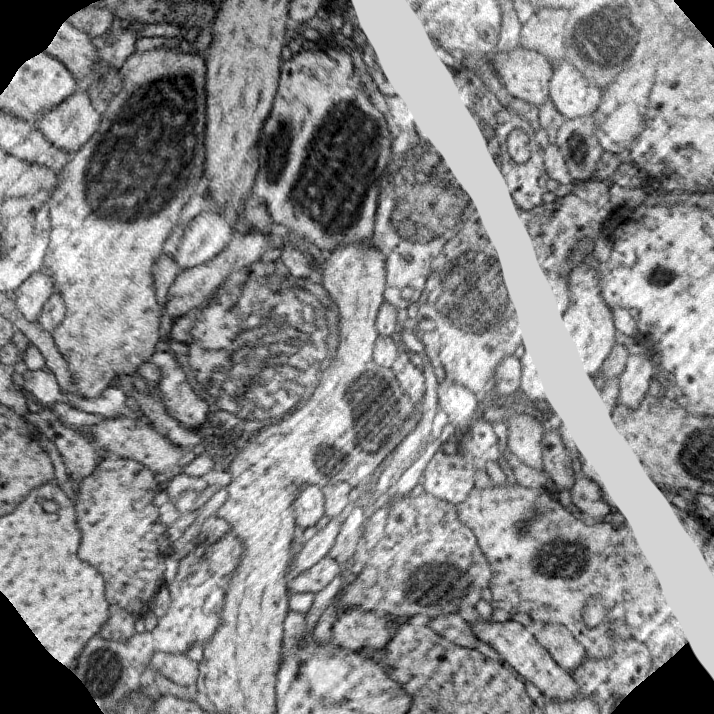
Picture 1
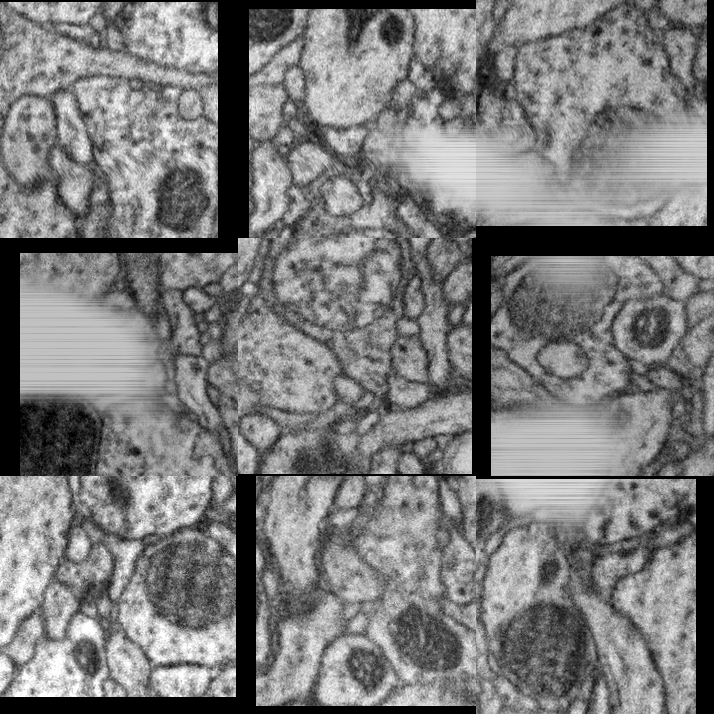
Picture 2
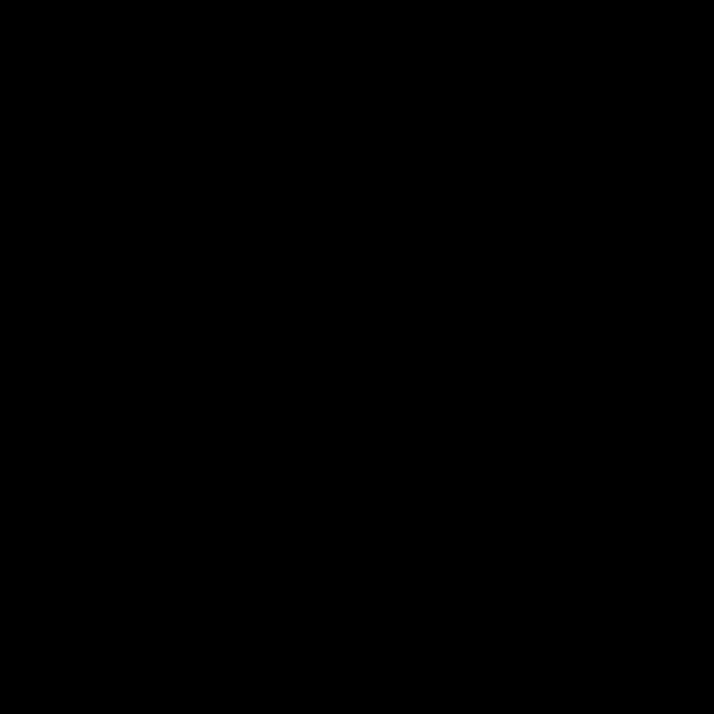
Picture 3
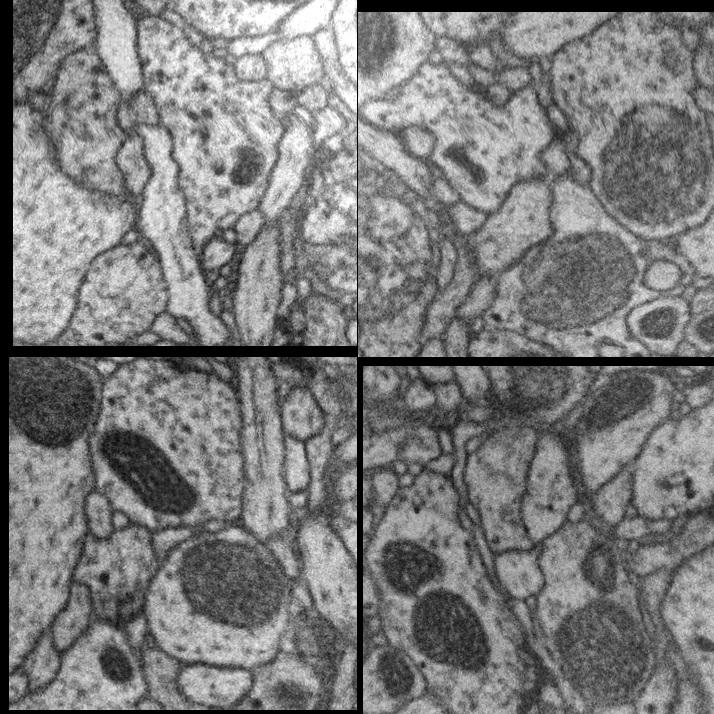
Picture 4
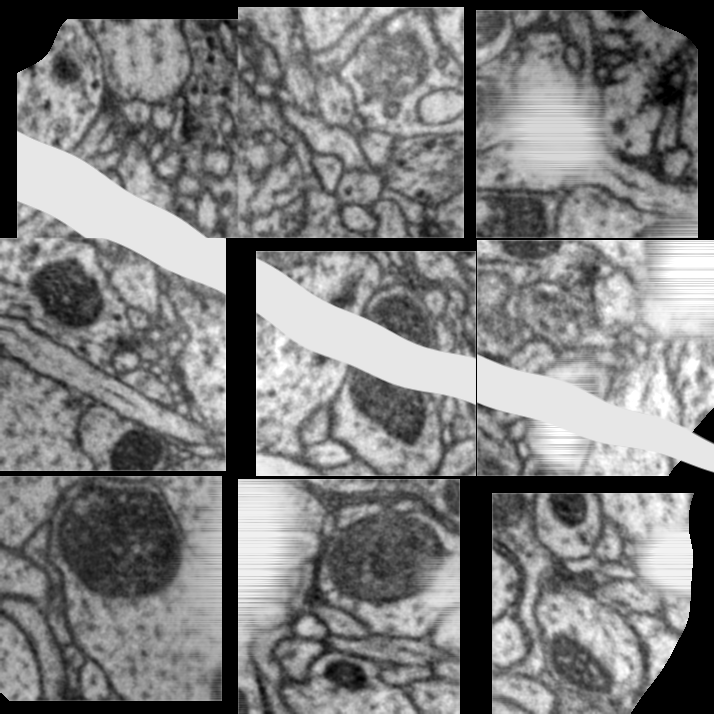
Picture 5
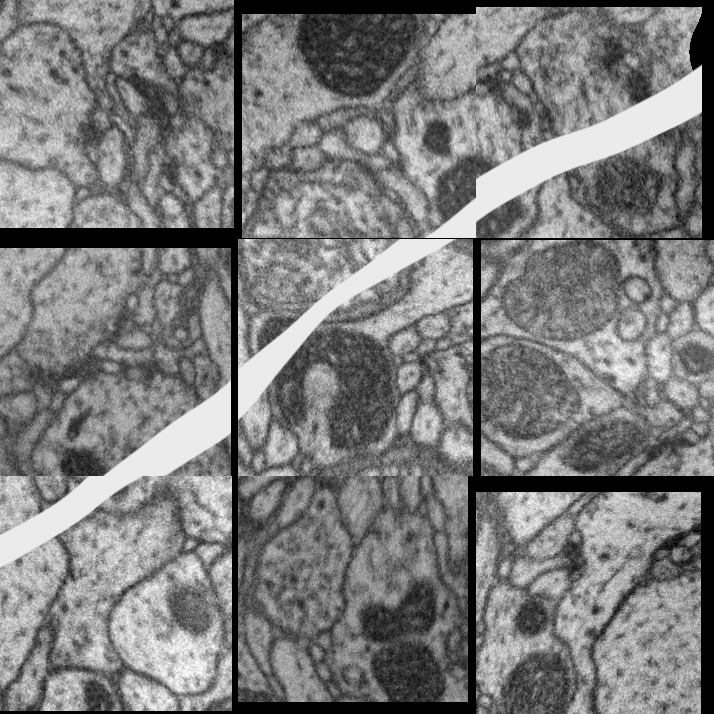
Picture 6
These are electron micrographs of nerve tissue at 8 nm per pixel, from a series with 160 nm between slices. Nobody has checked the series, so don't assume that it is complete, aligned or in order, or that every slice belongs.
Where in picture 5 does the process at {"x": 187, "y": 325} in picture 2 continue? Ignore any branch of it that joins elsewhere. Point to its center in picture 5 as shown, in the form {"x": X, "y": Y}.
{"x": 143, "y": 381}

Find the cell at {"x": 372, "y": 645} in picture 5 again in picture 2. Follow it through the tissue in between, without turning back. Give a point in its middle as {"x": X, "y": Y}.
{"x": 302, "y": 636}

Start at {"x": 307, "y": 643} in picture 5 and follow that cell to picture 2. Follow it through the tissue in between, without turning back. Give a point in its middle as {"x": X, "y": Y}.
{"x": 59, "y": 603}

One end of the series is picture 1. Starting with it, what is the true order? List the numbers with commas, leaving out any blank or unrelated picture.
1, 6, 4, 2, 5

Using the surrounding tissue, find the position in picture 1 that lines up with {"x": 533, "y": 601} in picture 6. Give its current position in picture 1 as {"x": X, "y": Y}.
{"x": 650, "y": 378}

